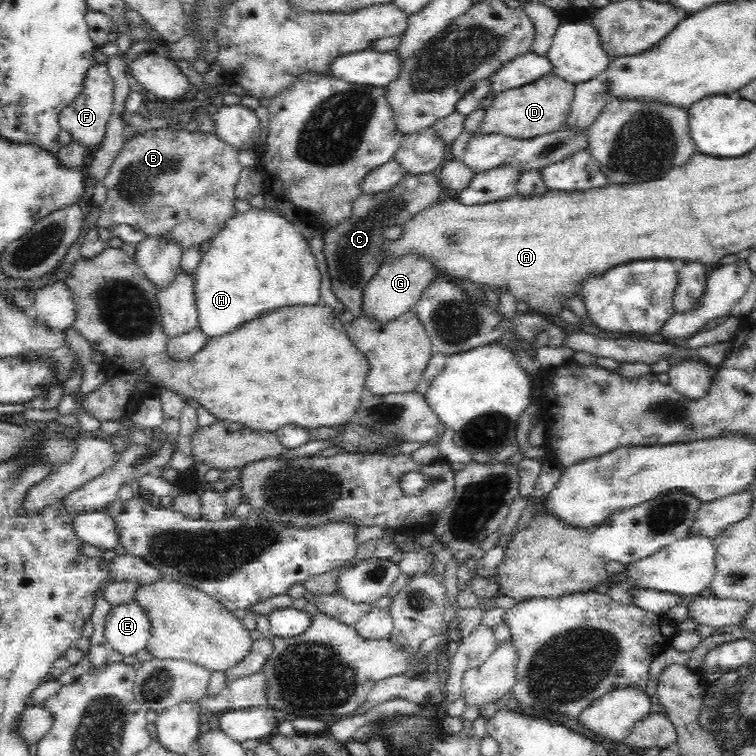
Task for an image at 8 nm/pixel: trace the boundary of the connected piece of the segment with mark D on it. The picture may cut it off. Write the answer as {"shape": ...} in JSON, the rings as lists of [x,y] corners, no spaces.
{"shape":[[[548,73],[530,84],[501,92],[495,95],[492,104],[485,110],[478,131],[484,134],[503,134],[516,140],[556,132],[566,126],[574,91],[575,85],[554,73]]]}

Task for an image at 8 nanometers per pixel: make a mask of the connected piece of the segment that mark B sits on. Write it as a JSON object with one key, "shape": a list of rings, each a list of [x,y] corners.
{"shape":[[[150,129],[125,141],[104,177],[106,200],[101,206],[97,228],[108,228],[117,224],[129,224],[148,236],[167,236],[177,242],[184,251],[190,246],[199,246],[212,240],[222,228],[228,216],[236,211],[234,187],[238,182],[242,164],[238,161],[235,147],[220,140],[214,133],[182,130]]]}

